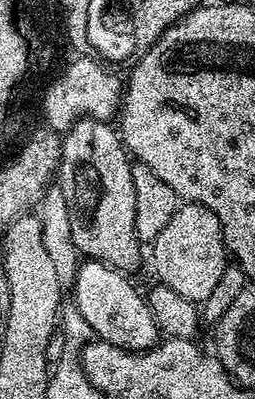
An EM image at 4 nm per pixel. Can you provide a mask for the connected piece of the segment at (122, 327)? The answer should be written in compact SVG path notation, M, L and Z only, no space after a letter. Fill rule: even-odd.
M83 260L72 282L72 304L78 308L80 315L84 315L84 323L88 323L91 334L97 340L138 353L142 349L151 349L160 334L145 296L141 292L138 294L137 287L126 277L129 276L123 270L113 269L102 261Z

